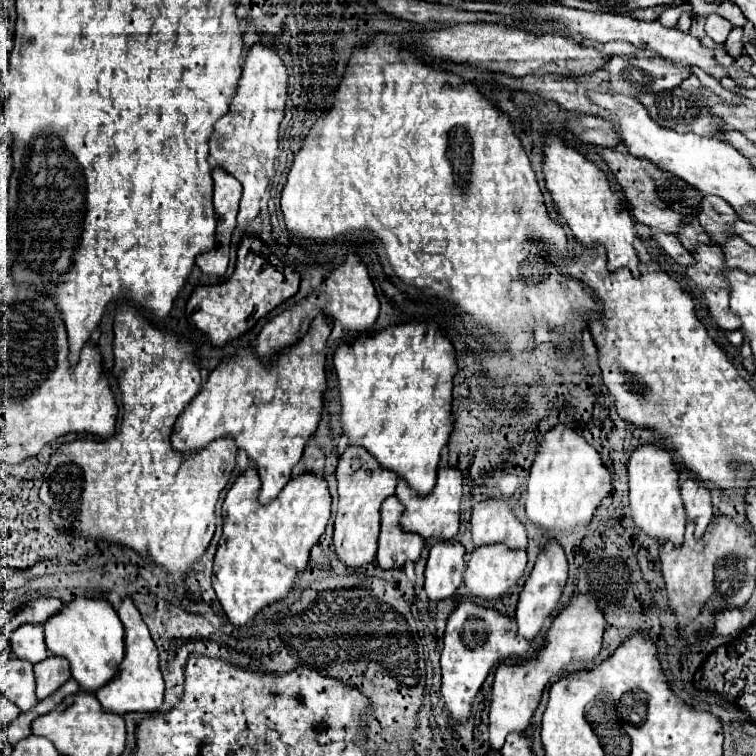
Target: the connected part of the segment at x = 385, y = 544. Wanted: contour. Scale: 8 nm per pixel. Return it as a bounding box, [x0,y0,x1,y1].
[377,497,423,569]

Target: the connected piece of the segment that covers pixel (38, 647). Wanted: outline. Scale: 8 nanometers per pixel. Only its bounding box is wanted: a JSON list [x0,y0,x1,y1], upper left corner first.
[11,625,49,665]

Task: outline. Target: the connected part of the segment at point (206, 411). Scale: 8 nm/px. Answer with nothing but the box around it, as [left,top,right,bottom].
[171,315,333,505]

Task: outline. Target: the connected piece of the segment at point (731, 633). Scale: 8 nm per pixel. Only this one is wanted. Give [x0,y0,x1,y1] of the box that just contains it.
[717,609,741,637]

